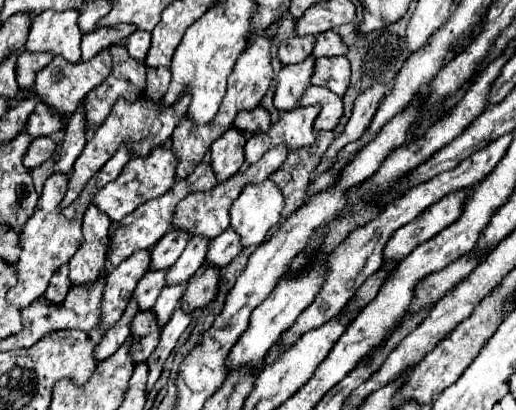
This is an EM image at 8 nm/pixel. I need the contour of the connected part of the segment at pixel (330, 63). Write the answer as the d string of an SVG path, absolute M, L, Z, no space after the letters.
M345 56L315 58L311 84L325 86L333 90L337 96L343 96L349 84L349 60Z

